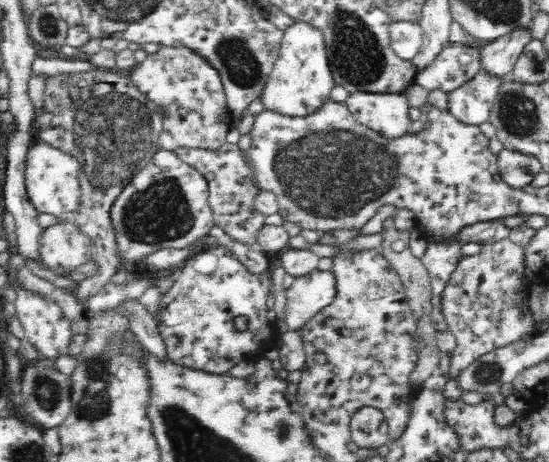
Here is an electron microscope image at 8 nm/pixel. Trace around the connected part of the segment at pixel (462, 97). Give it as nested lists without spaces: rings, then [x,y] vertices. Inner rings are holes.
[[[480,71],[472,80],[447,94],[448,110],[458,121],[468,125],[488,122],[502,79]]]

